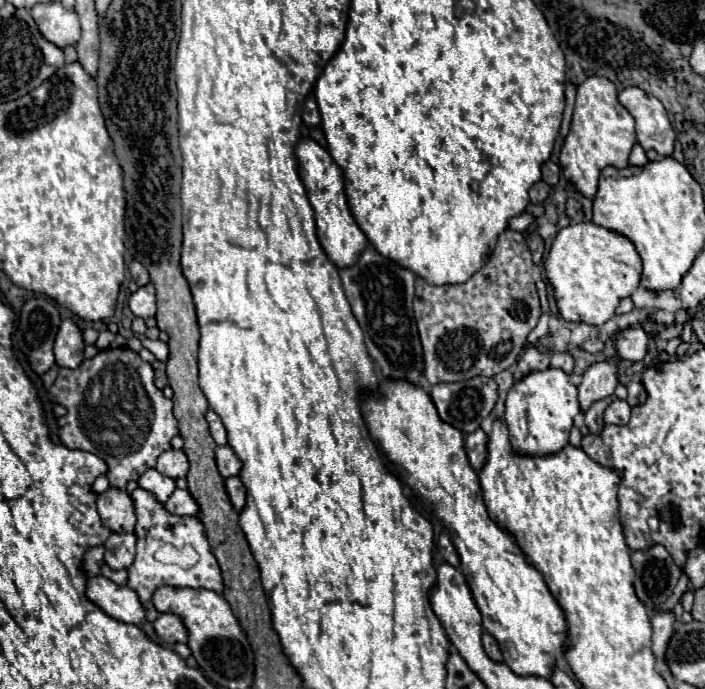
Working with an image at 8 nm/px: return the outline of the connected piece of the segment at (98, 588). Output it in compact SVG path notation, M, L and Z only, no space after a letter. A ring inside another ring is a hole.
M103 575L89 577L87 597L117 621L133 623L133 625L147 623L145 609L139 601L137 593L133 593L133 589L129 589L129 587L115 585L113 581L105 579Z

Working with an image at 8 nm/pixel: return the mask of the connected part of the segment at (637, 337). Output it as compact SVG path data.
M625 329L617 335L617 355L629 361L641 361L647 355L647 343L651 335L639 329Z

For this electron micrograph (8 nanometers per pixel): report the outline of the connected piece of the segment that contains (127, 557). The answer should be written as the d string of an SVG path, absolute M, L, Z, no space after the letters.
M113 533L105 543L105 561L111 569L127 569L135 557L135 533Z

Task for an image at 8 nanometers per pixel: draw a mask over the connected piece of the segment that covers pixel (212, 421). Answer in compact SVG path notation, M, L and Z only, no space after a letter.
M209 409L209 411L207 411L207 421L209 421L209 431L211 431L215 443L217 443L217 445L227 445L227 431L225 431L219 415Z

